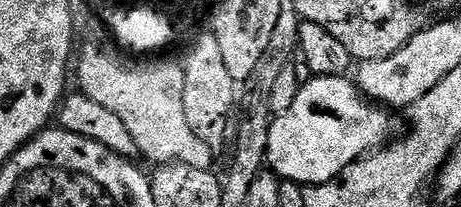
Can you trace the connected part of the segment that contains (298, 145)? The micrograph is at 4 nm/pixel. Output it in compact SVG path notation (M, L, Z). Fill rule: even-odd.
M348 76L313 77L306 80L291 103L291 111L272 118L270 138L267 139L267 165L282 182L293 181L302 187L328 185L344 173L347 166L382 148L390 140L389 117L384 108L370 103Z

